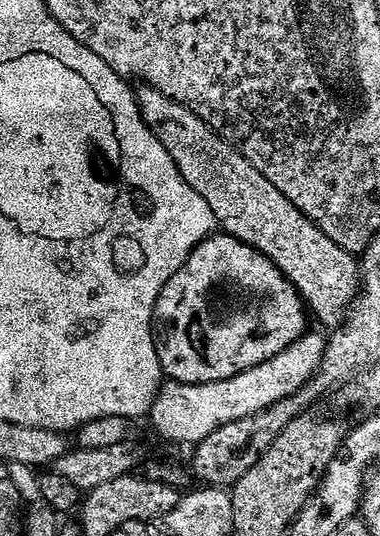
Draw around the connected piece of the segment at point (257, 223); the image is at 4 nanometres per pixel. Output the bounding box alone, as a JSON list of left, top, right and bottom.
[135,86,359,329]

